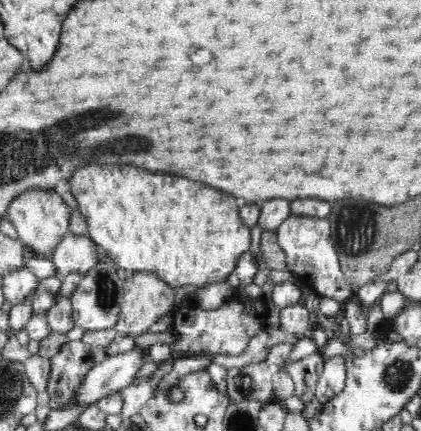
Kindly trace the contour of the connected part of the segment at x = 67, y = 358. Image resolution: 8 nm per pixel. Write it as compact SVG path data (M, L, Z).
M68 340L60 351L51 357L51 372L48 382L48 387L44 395L44 399L48 400L50 409L56 410L68 406L68 403L74 401L74 393L78 389L81 381L84 379L86 372L95 364L100 363L107 356L107 350L102 346L93 346L85 341Z

